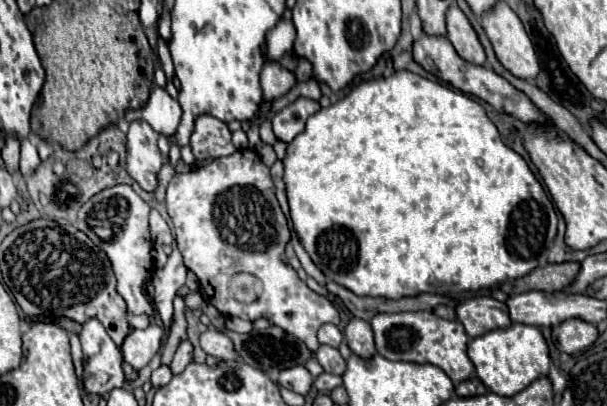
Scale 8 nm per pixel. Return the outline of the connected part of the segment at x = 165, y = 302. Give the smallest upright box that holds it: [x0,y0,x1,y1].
[153,242,187,345]

